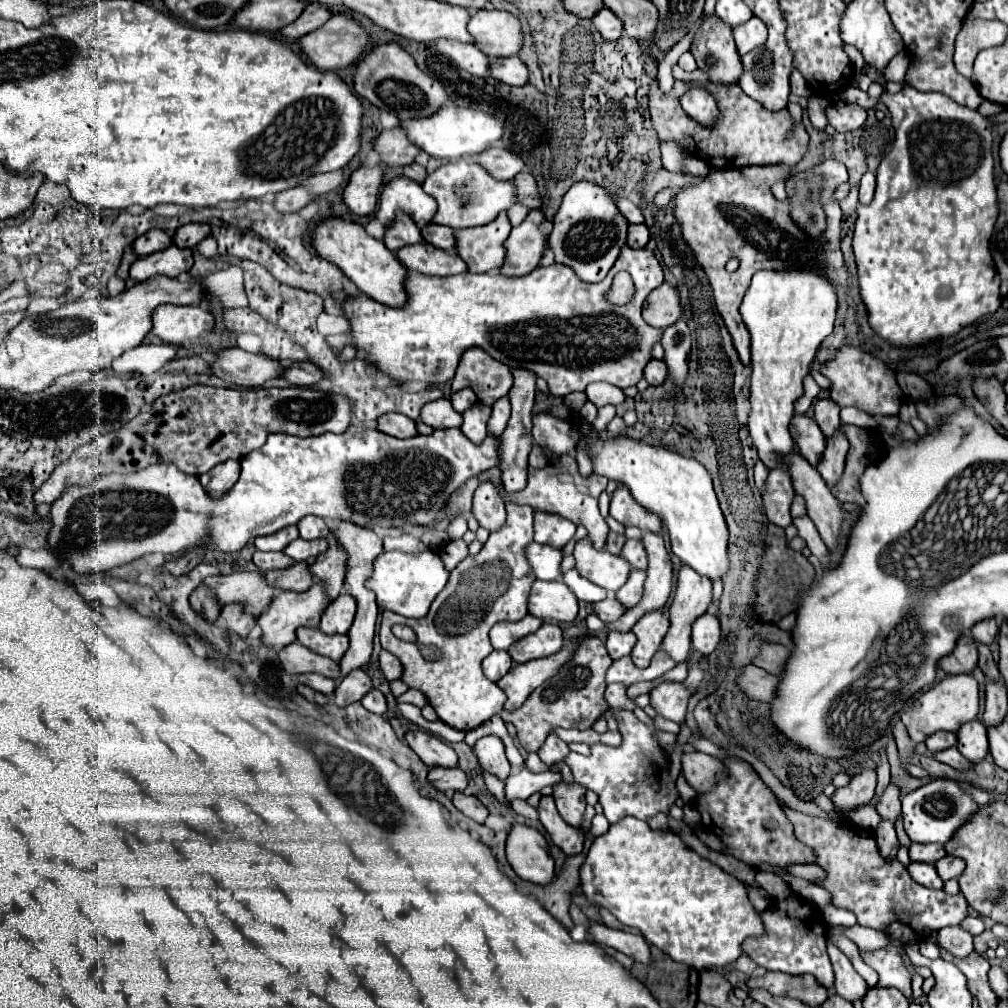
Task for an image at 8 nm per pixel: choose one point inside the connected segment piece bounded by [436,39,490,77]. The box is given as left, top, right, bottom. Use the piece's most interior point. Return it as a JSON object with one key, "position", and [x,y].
{"position":[468,57]}

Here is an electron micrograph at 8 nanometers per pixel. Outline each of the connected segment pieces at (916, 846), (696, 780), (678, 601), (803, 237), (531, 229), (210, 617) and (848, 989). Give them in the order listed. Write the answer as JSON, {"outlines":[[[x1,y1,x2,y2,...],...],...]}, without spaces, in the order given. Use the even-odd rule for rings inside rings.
{"outlines":[[[912,843,910,845,910,861,920,861,920,863,936,863,946,855,944,847,938,843]],[[684,753,682,755,682,773,690,787,698,793,710,791,716,781,716,773,722,769,722,761,706,753]],[[682,567,678,573,678,585,676,585,676,593,670,605,670,631,662,641,662,651,676,663,684,663,688,661,688,653,690,653,690,623,704,615,704,611,708,609,712,601,712,583,698,575,696,571,690,571,690,567]],[[824,161,812,169,796,174,802,180,813,175,822,178,820,205,826,213,826,229,820,233,822,243,810,239,790,217,791,198,796,194,792,181,785,182,788,199,778,201,772,191,762,191,760,187,746,187,746,183,742,183,742,177,738,175,738,169,722,169,710,173,704,181,686,187,674,197,674,215,682,227,682,237,690,245,696,261,704,267,704,273,708,275,716,309,722,315,744,365,750,365,750,333,748,327,742,323,742,315,738,309,756,271,814,269,836,287,848,285,850,281,850,273,840,249,842,209,830,199,830,191,836,185,848,181,846,167,840,161],[732,257,740,261,740,267,734,273,728,273,726,263]],[[532,209,522,225,512,227,506,239,506,263,500,271,502,275,522,277,538,267,548,245,548,235,540,229,544,219,540,209]],[[200,585,192,595,190,595,190,605,196,613,200,613,208,623,214,623,220,615,218,603,212,599,212,595,206,591,204,585]],[[830,939,826,941,826,949,828,949,830,961,832,961,834,973,836,973,836,987,834,987,836,993,842,995,848,1001,862,999,866,995,866,991,868,991,866,981,856,973,850,959]]]}

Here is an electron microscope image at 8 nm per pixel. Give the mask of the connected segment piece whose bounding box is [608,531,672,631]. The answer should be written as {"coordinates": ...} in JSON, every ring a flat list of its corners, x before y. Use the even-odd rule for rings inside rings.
{"coordinates":[[646,531,642,535,642,541,648,553,648,577,644,585,644,597,634,609,628,609,622,623,608,625,608,631,630,631,640,617,650,611,662,609,668,603,672,591,672,561,664,547,664,539,658,533]]}

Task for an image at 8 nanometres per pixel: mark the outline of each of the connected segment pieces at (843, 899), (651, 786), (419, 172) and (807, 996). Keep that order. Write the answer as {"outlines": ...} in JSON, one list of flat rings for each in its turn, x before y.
{"outlines":[[[786,805,782,809,790,819,790,823,794,825,794,837,812,847,816,855,816,865,820,865,826,871,826,877,814,883,824,887,832,895,832,905,852,911,860,925,882,931,888,935,888,939,891,939,891,942,882,949,860,951,864,963,872,967,880,977,876,987,884,989,894,987,910,999,912,975,918,973,922,977,928,977,930,969,928,967,908,969,902,959,904,947,911,941,922,940,926,931,938,931,946,925,958,925,968,915,966,899,960,893,948,895,944,889,928,889,914,883,906,867,898,859,884,859,880,855,872,831,860,829,850,821,804,815]],[[620,711,620,731,624,735,624,743,620,747,610,747,604,743,590,745,590,755,584,757,575,752,570,752,563,760,572,769,574,783,592,789,602,807,604,815,610,823,618,823,620,819,632,815,636,819,646,821,656,813,667,814,670,807,680,797,676,784,670,775,670,761,662,755,662,747,652,737,656,729,678,733,680,725,668,721,664,717,654,719,656,725,644,725,632,711]],[[412,163,412,165,404,167,404,175,410,177,412,181,416,181,416,183,424,183,424,179,426,179,428,173,426,173,426,167,422,167,418,163]],[[766,973,762,977,750,977,746,985,750,989,764,989,774,997,798,999,812,1007,820,1007,828,997,828,991,824,987,818,987,812,975,792,977,786,973]]]}

